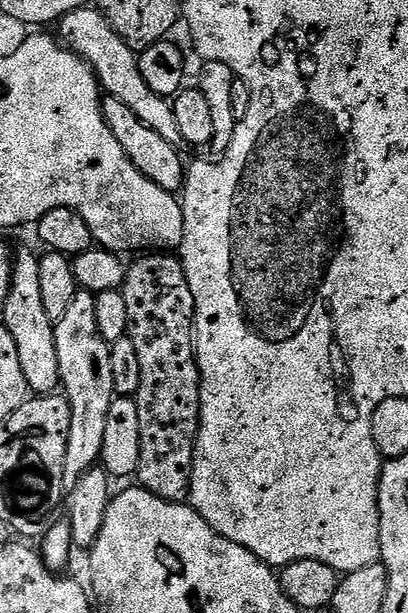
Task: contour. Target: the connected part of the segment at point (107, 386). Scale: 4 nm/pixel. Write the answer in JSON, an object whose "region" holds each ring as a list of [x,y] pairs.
{"region":[[[78,290],[75,302],[53,326],[55,352],[59,354],[60,387],[72,409],[71,430],[67,442],[67,458],[61,469],[66,485],[78,484],[85,474],[101,464],[103,438],[107,431],[107,410],[115,399],[115,377],[111,374],[111,344],[99,334],[99,321],[95,314],[96,295]]]}

